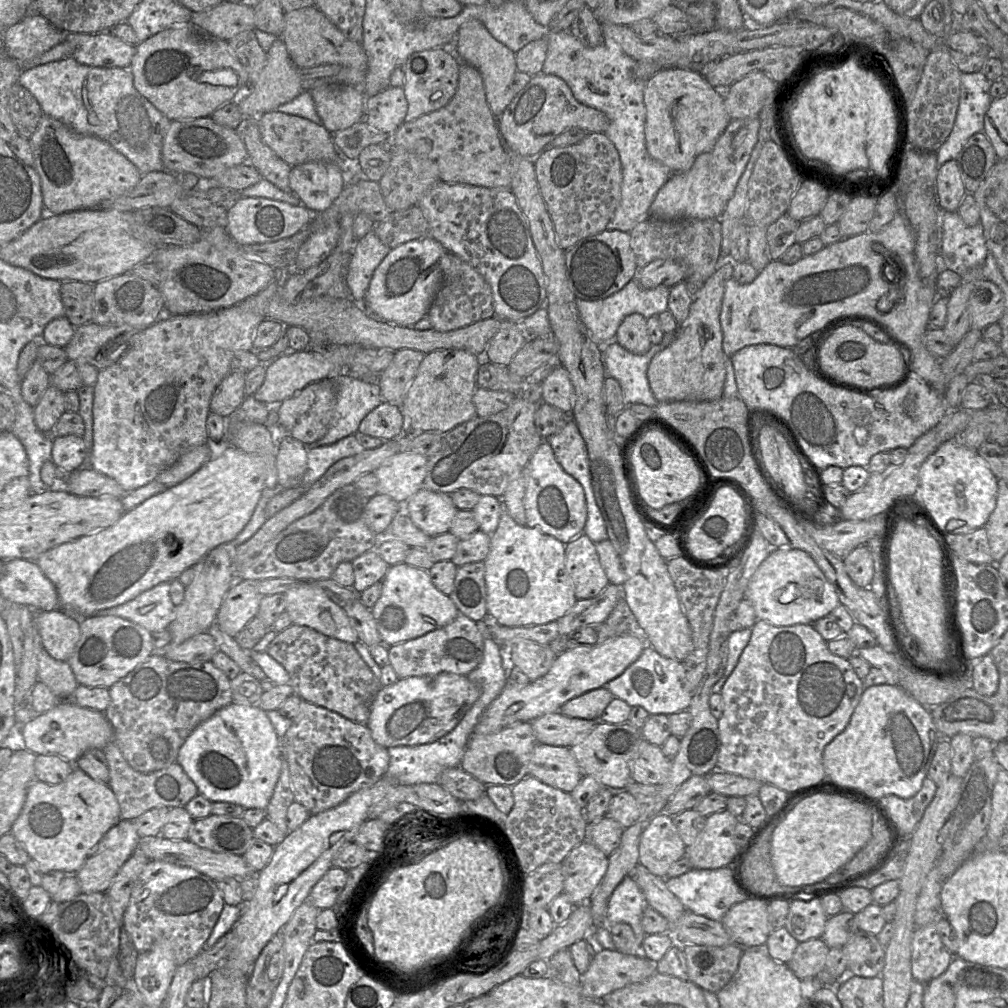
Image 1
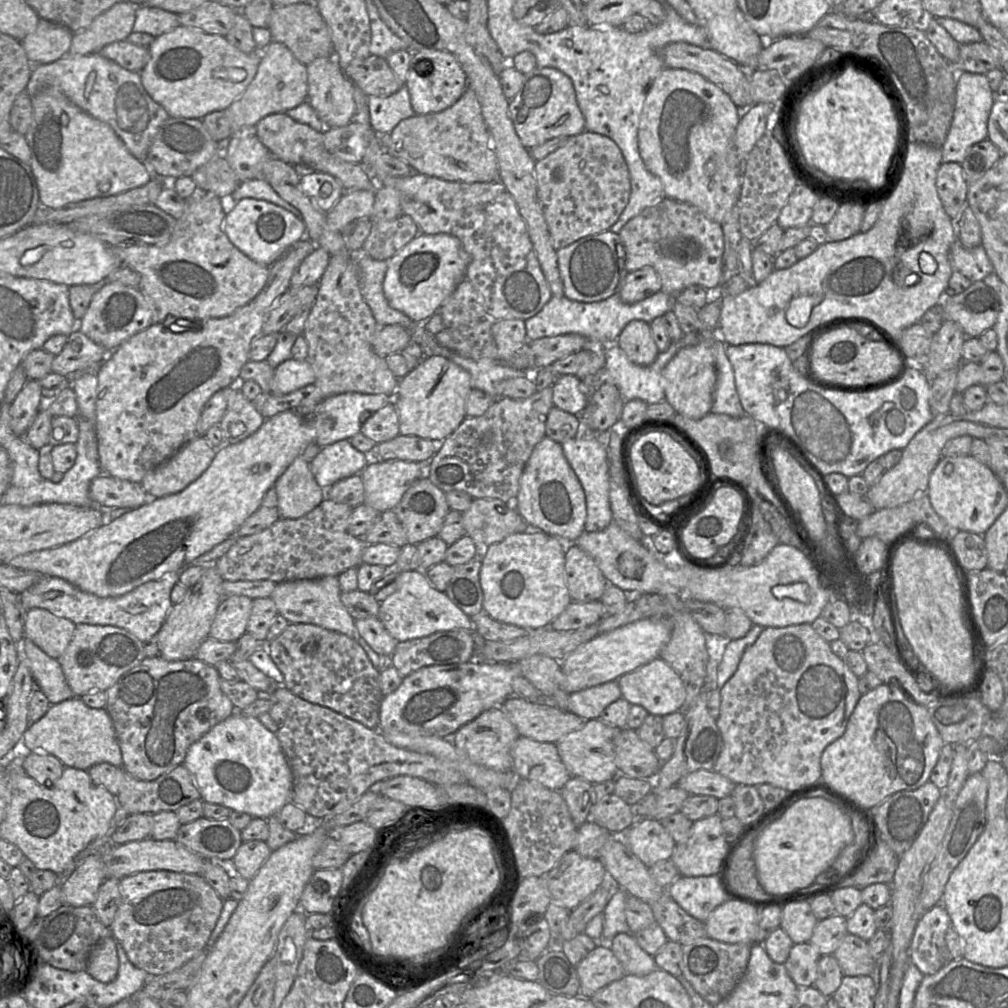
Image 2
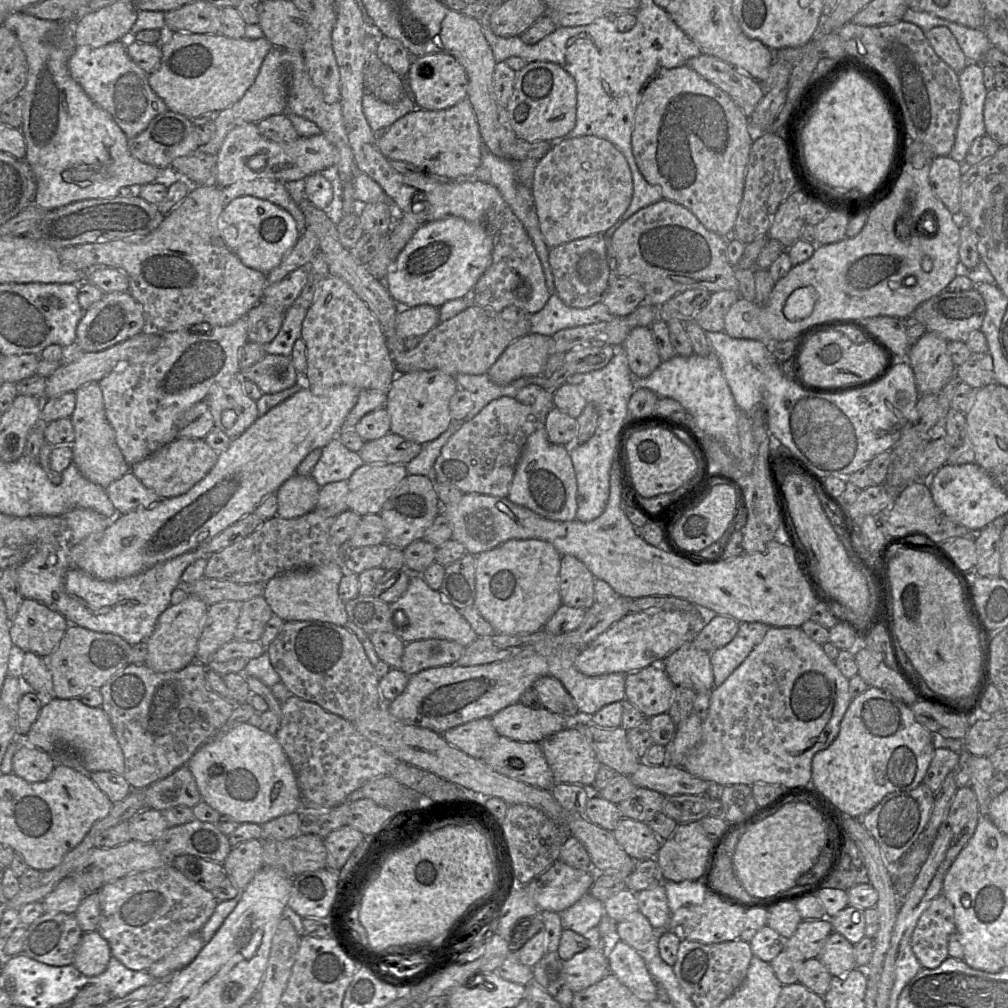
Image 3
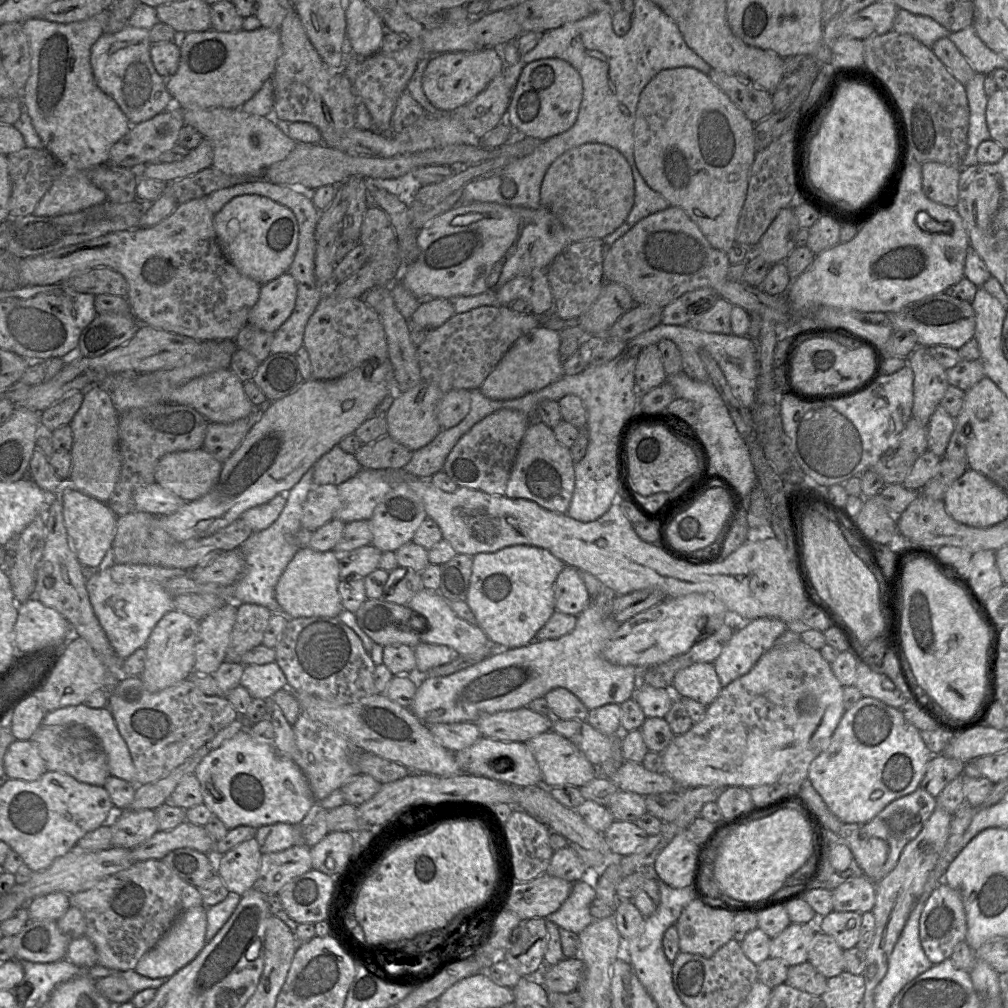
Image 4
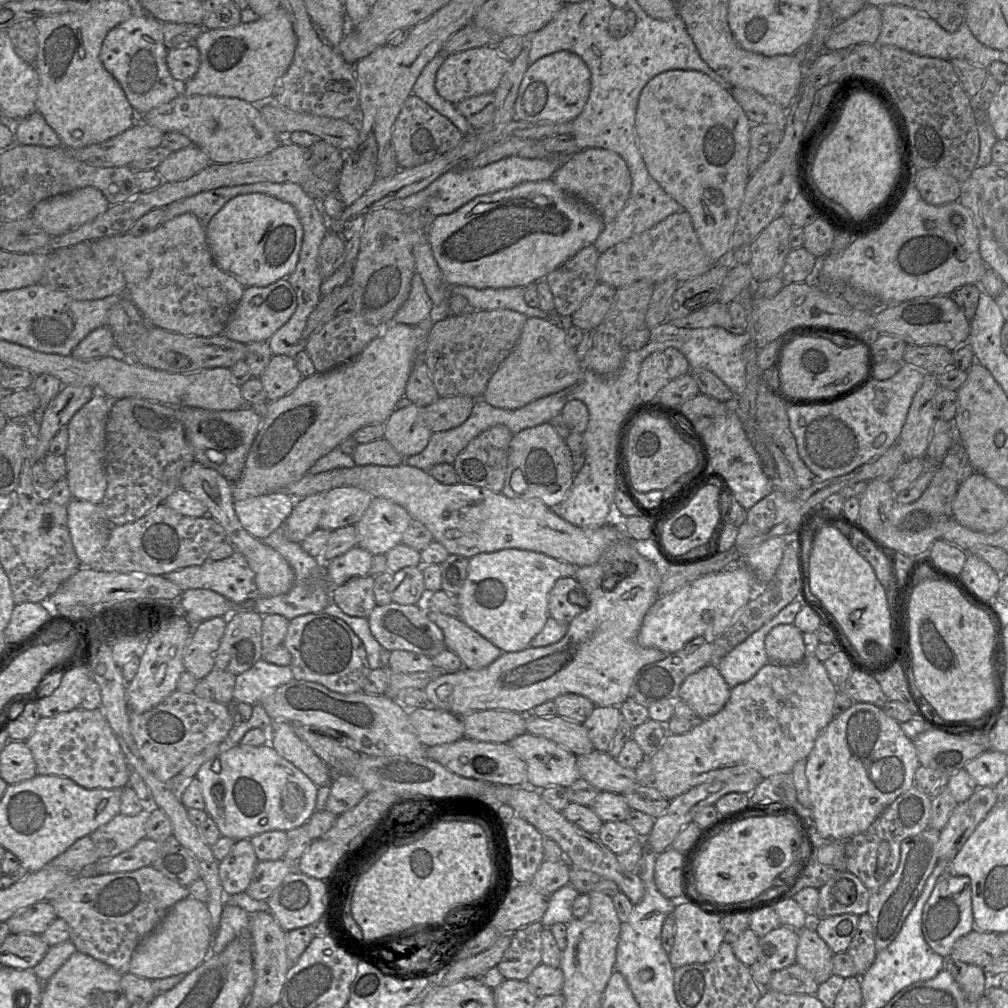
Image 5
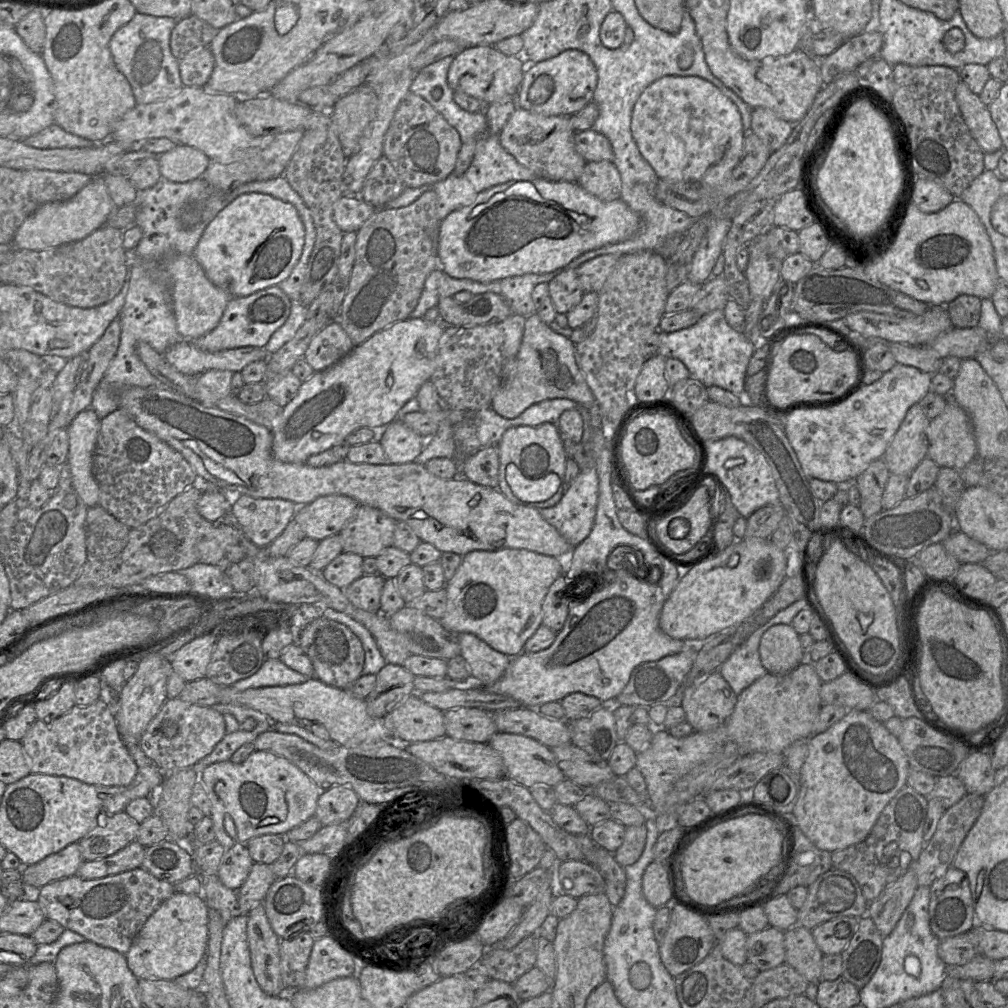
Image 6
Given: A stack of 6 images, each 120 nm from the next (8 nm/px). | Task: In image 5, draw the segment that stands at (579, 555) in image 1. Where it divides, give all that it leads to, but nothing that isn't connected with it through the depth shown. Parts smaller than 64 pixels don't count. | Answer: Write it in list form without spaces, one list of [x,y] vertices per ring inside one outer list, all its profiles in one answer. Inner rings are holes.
[[[575,577],[558,579],[549,595],[549,616],[560,622],[570,623],[576,616],[585,611],[589,606],[589,601],[584,592],[581,592],[581,595],[578,594],[577,590],[579,589],[580,585]]]

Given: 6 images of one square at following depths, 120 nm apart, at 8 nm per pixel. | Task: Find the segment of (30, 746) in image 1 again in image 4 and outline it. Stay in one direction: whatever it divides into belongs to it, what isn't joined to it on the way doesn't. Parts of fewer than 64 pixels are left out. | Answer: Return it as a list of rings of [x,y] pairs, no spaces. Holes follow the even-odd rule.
[[[79,704],[59,708],[47,712],[42,720],[42,725],[80,725],[86,728],[95,737],[95,739],[99,742],[100,746],[104,750],[107,757],[110,775],[123,779],[133,784],[134,786],[137,785],[136,771],[129,749],[124,739],[120,735],[115,720],[107,706],[105,708],[95,709],[87,707],[84,704]]]

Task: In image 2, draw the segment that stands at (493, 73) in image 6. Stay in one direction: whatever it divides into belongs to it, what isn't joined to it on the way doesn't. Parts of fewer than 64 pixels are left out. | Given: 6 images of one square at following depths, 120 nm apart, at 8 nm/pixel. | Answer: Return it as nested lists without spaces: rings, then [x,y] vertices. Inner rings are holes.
[[[447,51],[412,52],[405,86],[415,115],[441,112],[453,106],[467,88],[467,76],[456,58]]]

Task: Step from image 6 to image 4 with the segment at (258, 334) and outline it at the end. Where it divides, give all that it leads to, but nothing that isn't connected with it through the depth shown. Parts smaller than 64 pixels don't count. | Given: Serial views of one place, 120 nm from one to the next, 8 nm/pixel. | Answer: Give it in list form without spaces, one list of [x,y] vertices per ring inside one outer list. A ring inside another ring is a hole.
[[[287,271],[261,285],[258,301],[250,310],[247,323],[260,330],[274,333],[291,315],[296,297],[296,282]]]

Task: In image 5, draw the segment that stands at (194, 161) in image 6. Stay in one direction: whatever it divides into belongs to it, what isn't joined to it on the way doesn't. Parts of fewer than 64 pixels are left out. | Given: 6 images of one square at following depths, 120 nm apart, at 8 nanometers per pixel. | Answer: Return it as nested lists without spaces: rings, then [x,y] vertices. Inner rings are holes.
[[[190,145],[172,152],[163,160],[156,171],[167,182],[185,180],[192,177],[210,163],[207,153],[200,147]]]

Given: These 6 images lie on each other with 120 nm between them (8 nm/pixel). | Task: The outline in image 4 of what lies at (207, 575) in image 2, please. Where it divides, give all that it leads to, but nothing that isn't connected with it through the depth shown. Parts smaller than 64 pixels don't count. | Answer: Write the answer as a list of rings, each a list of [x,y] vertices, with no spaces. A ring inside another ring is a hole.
[[[177,611],[167,612],[156,624],[145,644],[145,665],[139,675],[145,688],[159,692],[187,679],[194,672],[194,647],[200,621]]]

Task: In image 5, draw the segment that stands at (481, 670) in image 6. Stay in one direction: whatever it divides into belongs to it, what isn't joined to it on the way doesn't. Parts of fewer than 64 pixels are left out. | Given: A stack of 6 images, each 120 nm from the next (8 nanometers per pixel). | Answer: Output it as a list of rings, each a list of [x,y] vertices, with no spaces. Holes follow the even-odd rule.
[[[428,607],[427,615],[429,619],[443,631],[446,649],[456,653],[460,657],[463,667],[465,668],[473,670],[485,668],[497,660],[502,653],[508,653],[500,650],[488,639],[469,627],[460,618],[443,614],[436,609],[430,609]]]

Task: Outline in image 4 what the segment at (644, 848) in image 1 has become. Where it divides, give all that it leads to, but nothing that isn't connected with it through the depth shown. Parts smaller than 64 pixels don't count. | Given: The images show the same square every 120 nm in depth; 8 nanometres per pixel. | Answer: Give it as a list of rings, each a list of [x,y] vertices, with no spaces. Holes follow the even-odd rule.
[[[615,820],[603,833],[612,857],[632,854],[648,838],[647,833],[633,821]]]

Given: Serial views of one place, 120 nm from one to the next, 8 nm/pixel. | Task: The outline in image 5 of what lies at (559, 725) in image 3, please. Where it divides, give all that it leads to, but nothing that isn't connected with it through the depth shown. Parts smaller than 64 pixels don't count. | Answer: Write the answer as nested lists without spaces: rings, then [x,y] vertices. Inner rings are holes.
[[[483,710],[462,717],[465,737],[489,743],[509,743],[526,733],[527,716],[506,710]]]

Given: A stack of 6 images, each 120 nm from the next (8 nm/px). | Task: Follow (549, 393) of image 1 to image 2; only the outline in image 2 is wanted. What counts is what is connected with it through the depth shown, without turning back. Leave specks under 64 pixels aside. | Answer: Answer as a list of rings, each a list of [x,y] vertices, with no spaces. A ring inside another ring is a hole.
[[[575,375],[557,376],[553,388],[553,404],[574,415],[580,415],[588,403],[588,395],[584,391],[582,381]]]

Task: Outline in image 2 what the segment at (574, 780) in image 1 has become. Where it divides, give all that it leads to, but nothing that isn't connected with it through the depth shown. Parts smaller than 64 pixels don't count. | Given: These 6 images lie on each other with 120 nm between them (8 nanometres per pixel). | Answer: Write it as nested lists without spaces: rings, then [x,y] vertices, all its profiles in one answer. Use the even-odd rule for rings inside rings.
[[[520,736],[511,748],[512,772],[517,778],[536,781],[559,791],[572,777],[561,760],[556,744]]]

